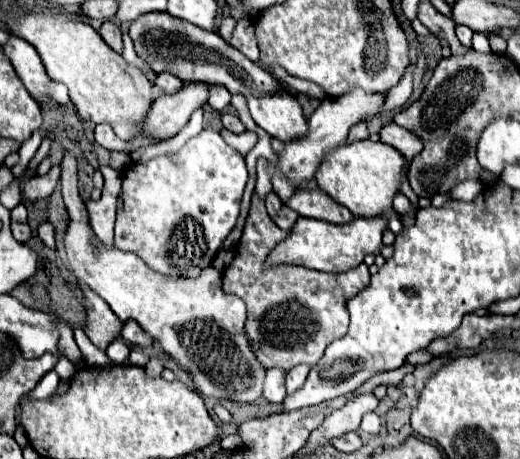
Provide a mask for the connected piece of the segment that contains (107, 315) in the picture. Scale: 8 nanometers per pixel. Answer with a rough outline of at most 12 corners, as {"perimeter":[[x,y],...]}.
{"perimeter":[[81,283],[89,317],[85,333],[99,349],[119,335],[121,321]]}

